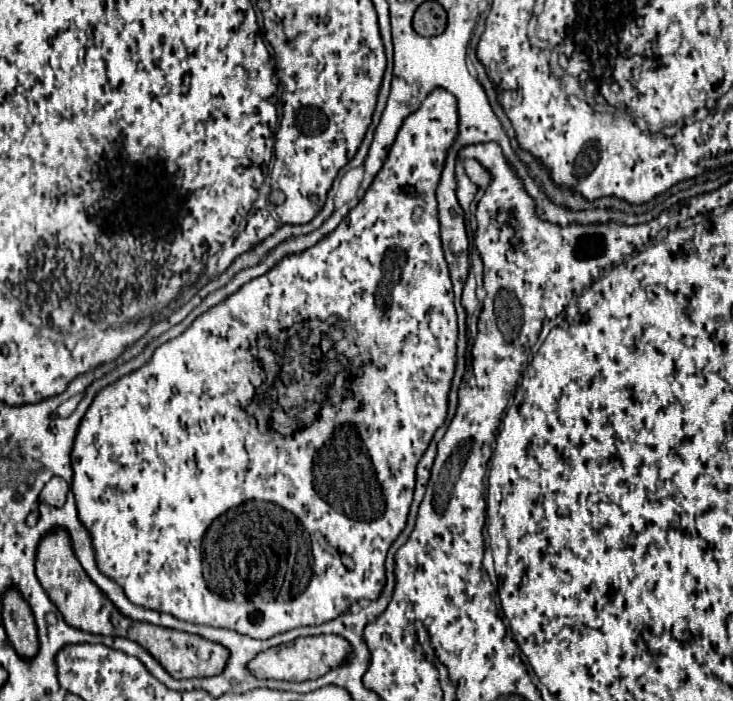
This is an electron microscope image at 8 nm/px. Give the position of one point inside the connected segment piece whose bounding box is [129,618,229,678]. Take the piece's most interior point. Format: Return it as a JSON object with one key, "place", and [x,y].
{"place":[183,655]}

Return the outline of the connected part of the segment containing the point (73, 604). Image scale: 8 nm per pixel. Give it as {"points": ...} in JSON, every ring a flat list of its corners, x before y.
{"points":[[55,528,47,532,39,546,37,546,37,560,35,560,37,578,43,590,49,594,53,604,63,614,65,622,73,628,91,632,91,634,105,634,105,636,123,636,125,638,125,616,115,608,115,604,103,594,103,590,87,576,81,562,77,560,71,536,65,528]]}

